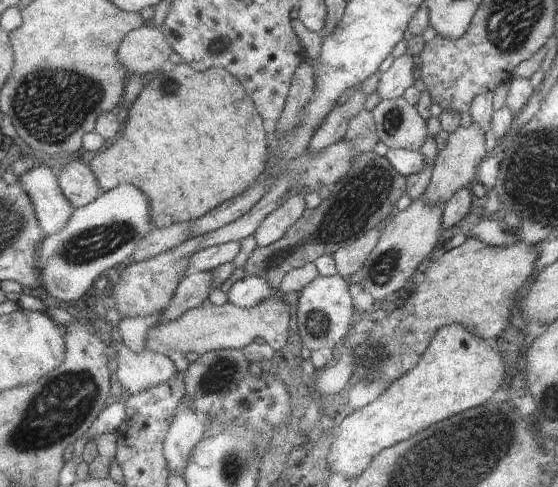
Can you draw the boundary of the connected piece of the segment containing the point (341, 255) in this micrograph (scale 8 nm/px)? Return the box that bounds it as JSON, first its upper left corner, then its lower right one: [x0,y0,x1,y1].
[332,228,382,280]

